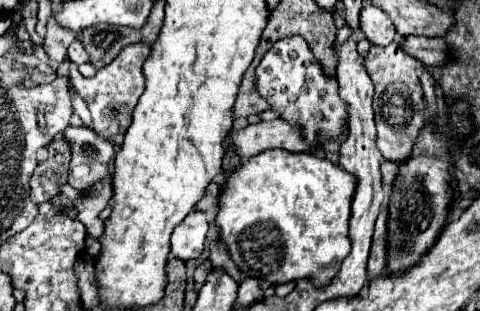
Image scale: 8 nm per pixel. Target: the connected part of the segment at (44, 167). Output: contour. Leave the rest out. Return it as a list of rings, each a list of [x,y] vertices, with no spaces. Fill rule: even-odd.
[[[64,138],[48,144],[48,158],[38,162],[30,176],[30,196],[34,204],[50,202],[62,190],[68,178],[68,162],[68,142]]]

